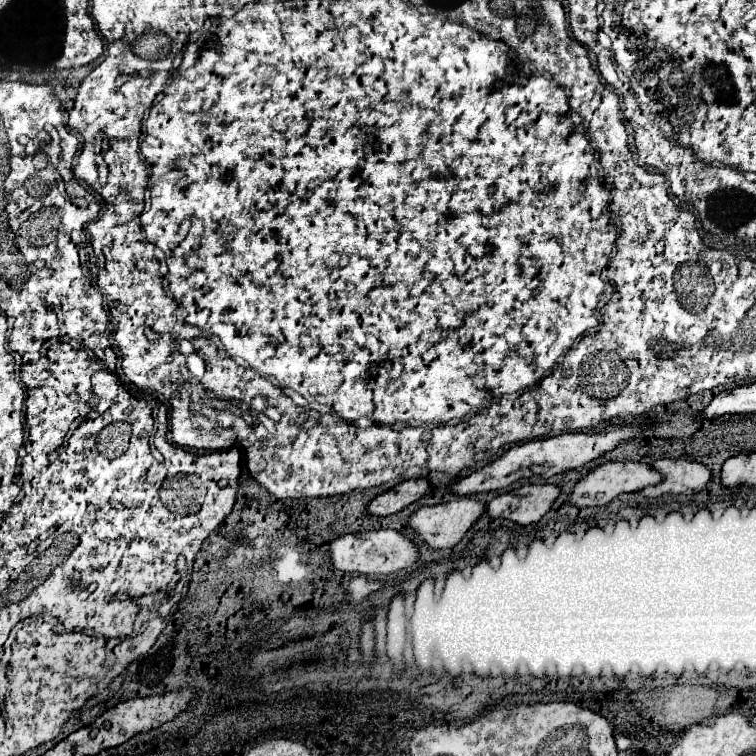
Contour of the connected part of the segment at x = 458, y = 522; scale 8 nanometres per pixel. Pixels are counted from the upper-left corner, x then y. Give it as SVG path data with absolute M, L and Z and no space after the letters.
M462 497L434 507L422 507L410 517L408 523L428 547L446 549L462 541L466 531L480 519L484 509L484 501Z

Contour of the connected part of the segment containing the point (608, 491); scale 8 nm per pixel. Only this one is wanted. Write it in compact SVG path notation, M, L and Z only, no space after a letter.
M626 461L626 463L604 463L600 465L598 469L590 471L584 479L580 479L574 487L574 493L570 495L570 501L572 505L576 507L598 507L598 505L606 505L610 503L614 497L622 495L622 493L636 493L636 491L642 491L644 487L650 487L650 485L658 485L662 483L662 475L648 463L632 463L632 461Z

